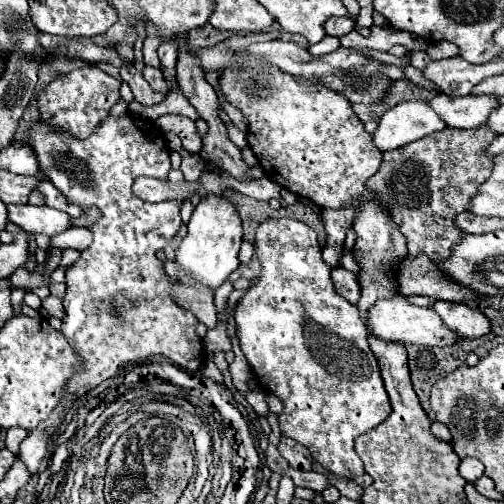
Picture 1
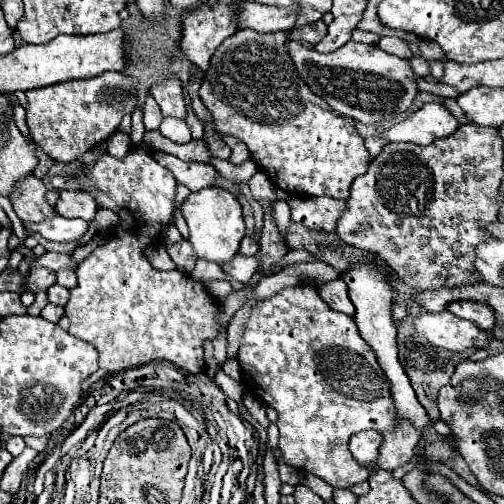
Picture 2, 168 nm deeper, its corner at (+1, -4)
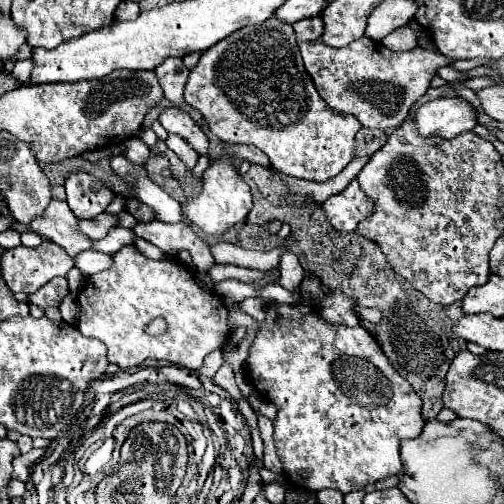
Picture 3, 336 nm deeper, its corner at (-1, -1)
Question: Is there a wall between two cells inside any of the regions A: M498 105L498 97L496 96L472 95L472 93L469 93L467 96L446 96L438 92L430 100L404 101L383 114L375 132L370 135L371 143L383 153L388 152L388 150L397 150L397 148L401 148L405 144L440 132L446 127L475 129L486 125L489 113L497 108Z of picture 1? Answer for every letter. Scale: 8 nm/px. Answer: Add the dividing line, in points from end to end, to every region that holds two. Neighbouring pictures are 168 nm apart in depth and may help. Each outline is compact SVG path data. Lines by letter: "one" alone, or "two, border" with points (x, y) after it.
A: two, border (424, 100), (436, 113), (446, 126)

